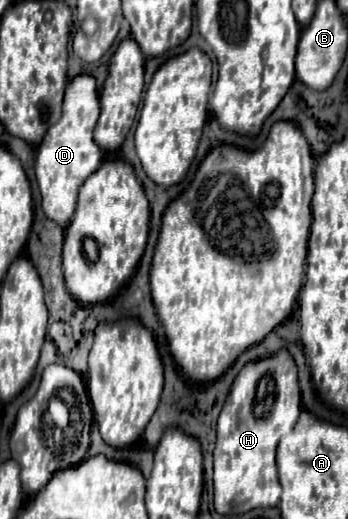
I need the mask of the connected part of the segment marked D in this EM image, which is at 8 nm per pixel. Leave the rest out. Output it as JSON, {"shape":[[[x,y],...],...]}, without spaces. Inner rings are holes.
{"shape":[[[79,74],[69,80],[65,88],[65,100],[63,100],[63,116],[61,120],[47,130],[47,136],[37,146],[37,158],[35,158],[35,176],[37,186],[41,192],[41,206],[49,220],[67,226],[77,202],[77,192],[85,178],[93,174],[101,160],[103,160],[103,148],[95,144],[95,124],[99,120],[99,94],[95,86],[95,78],[87,74]]]}

